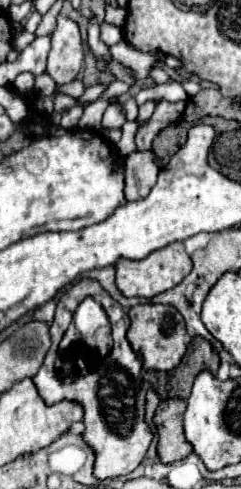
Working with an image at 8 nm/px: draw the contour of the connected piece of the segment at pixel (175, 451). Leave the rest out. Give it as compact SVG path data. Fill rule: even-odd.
M170 398L160 402L154 422L158 430L158 456L162 462L176 462L192 452L190 442L186 442L182 430L182 414L186 410L186 400Z

